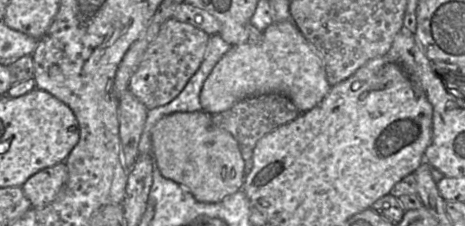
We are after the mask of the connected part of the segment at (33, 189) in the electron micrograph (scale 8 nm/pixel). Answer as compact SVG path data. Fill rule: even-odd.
M59 163L30 177L22 189L32 207L44 208L58 198L67 180L68 168L65 163Z

